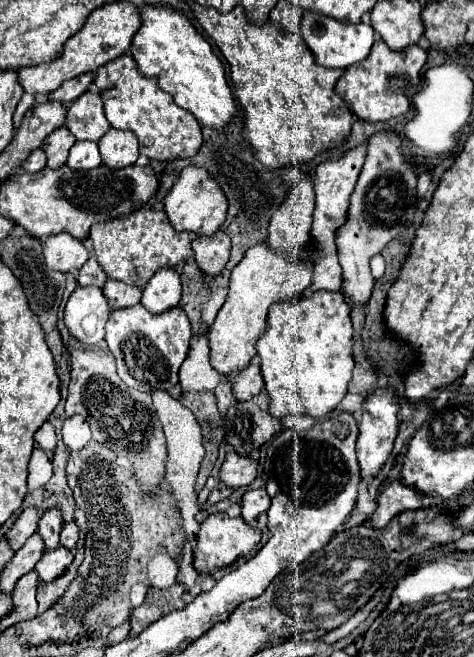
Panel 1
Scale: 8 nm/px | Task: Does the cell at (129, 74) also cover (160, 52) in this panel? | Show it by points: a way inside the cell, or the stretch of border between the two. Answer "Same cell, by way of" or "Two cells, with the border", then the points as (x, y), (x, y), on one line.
Two cells, with the border (130, 52), (134, 60), (136, 60), (140, 72), (144, 76), (157, 79), (160, 88), (172, 94), (174, 102), (180, 108), (189, 110), (199, 123)

